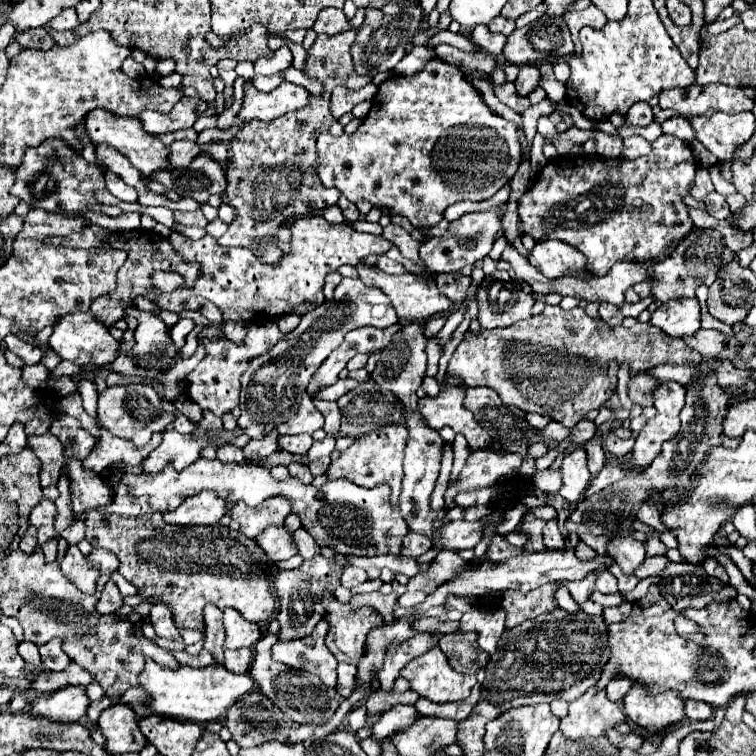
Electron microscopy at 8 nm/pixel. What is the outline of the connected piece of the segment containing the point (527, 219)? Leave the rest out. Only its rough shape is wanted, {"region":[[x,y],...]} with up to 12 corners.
{"region":[[690,146],[558,157],[518,199],[522,233],[660,261],[690,233]]}

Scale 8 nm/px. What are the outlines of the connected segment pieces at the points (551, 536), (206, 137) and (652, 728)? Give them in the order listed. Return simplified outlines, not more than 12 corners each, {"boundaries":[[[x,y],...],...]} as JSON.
{"boundaries":[[[556,519],[546,521],[542,531],[546,547],[564,543]],[[242,127],[204,129],[198,133],[200,145],[228,143]],[[634,683],[624,713],[648,733],[684,719],[676,691],[652,697]]]}

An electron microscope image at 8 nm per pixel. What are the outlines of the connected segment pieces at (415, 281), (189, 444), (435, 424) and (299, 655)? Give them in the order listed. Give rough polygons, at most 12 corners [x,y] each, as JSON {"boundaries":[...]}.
{"boundaries":[[[356,265],[380,287],[402,323],[450,315],[454,303],[426,279]],[[198,429],[182,435],[162,433],[162,443],[142,463],[142,473],[158,475],[164,463],[182,471],[208,445],[220,447],[236,435]],[[464,387],[420,399],[432,429],[462,433],[472,451],[492,447],[490,437],[462,407]],[[322,619],[310,635],[278,641],[272,659],[336,687],[338,663]]]}

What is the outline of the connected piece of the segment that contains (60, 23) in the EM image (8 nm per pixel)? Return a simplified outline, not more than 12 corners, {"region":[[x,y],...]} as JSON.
{"region":[[64,7],[52,21],[52,29],[66,31],[78,25],[74,7]]}

